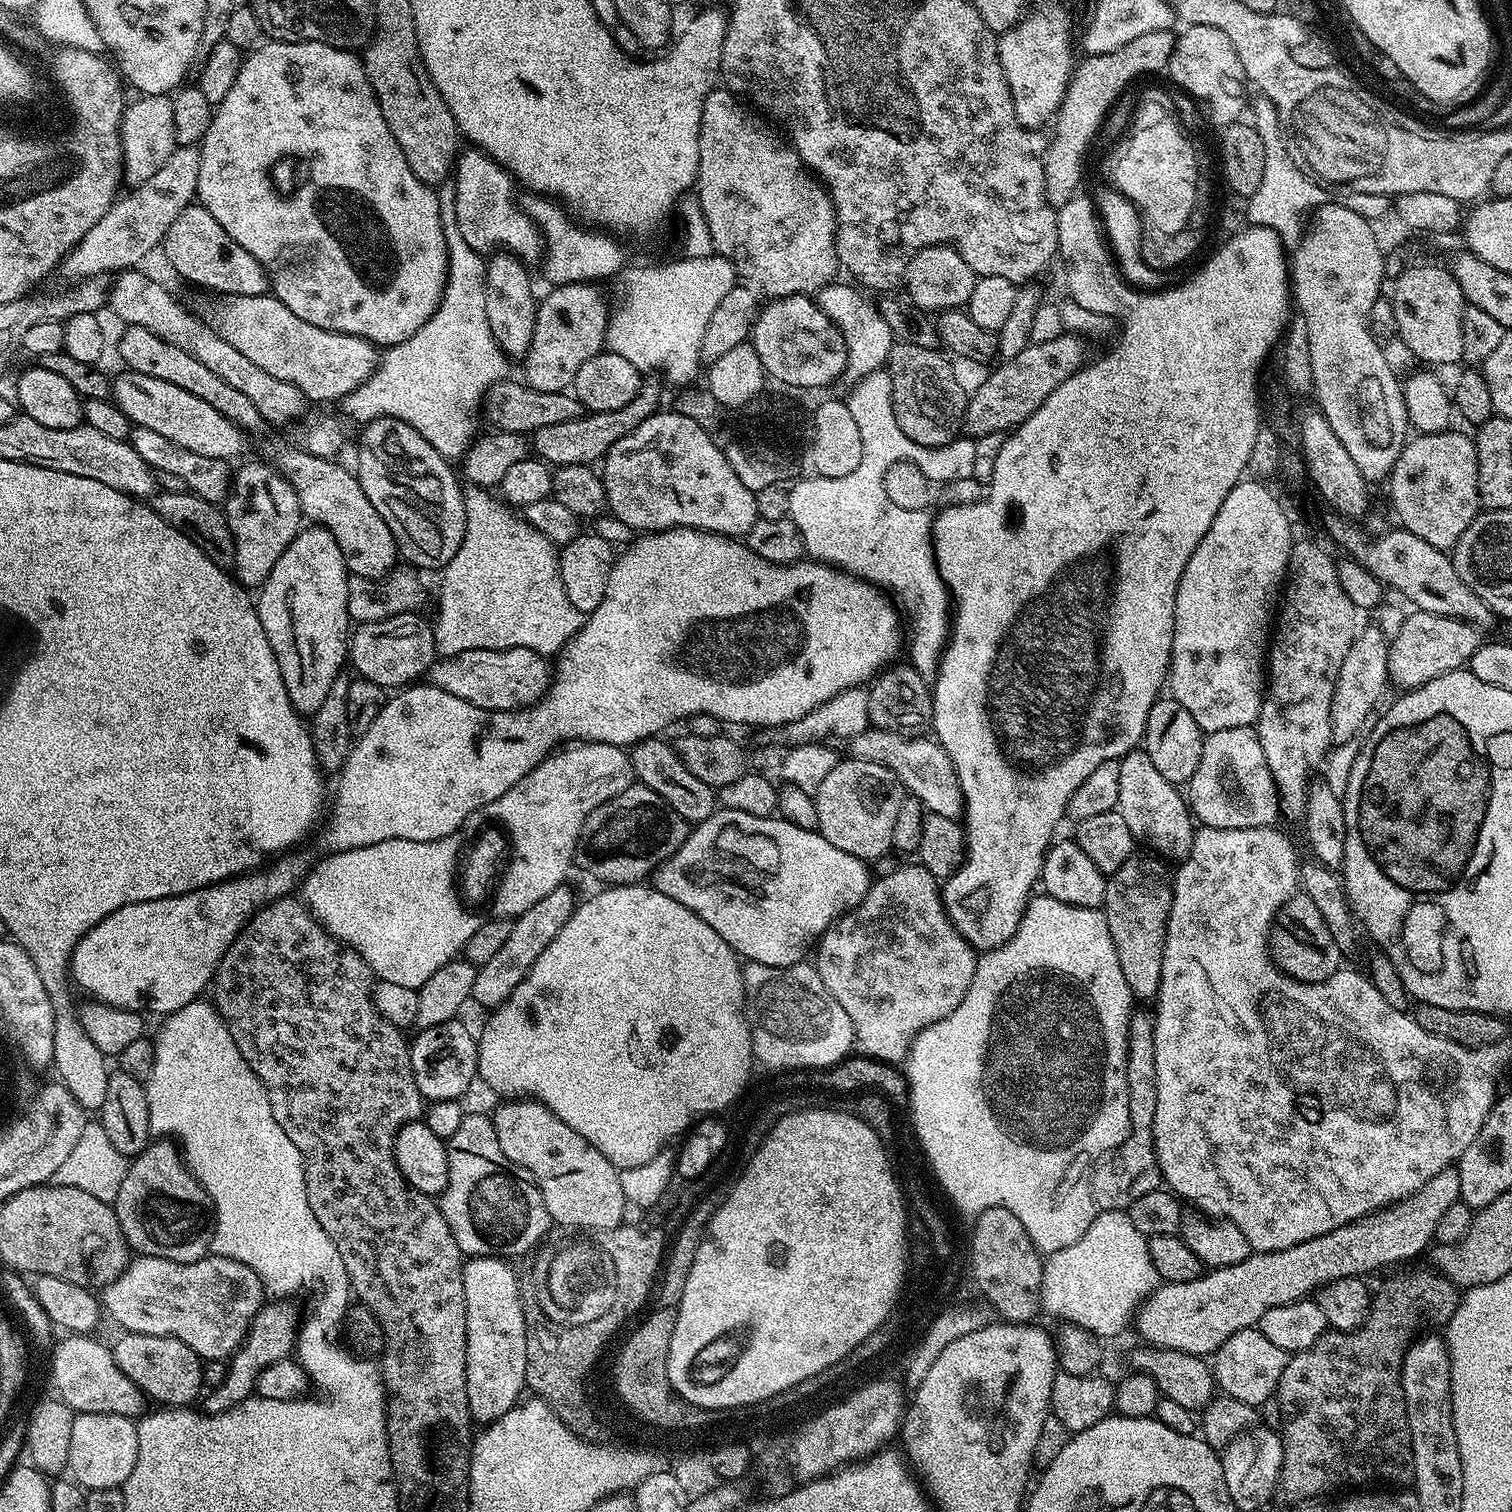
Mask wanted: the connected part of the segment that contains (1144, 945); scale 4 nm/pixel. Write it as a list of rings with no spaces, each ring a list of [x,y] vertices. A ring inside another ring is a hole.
[[[1133,854],[1116,873],[1107,877],[1102,911],[1110,926],[1110,938],[1114,938],[1114,950],[1118,950],[1118,966],[1122,966],[1126,986],[1130,986],[1137,1001],[1152,1002],[1162,982],[1162,958],[1172,905],[1173,877],[1163,859],[1147,855]]]

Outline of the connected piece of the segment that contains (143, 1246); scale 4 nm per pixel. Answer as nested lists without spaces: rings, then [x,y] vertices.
[[[160,1138],[149,1143],[148,1147],[129,1163],[128,1171],[118,1186],[114,1207],[118,1226],[122,1226],[122,1234],[133,1253],[166,1258],[183,1264],[192,1264],[195,1260],[205,1259],[209,1255],[212,1232],[216,1228],[216,1213],[212,1199],[194,1178],[194,1174],[184,1162],[181,1149],[171,1139]]]

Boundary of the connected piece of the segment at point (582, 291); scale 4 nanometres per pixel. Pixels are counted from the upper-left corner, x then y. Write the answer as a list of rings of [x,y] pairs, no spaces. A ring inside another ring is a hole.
[[[599,283],[558,285],[542,296],[536,306],[534,338],[522,358],[523,383],[534,390],[563,392],[573,387],[578,366],[594,358],[605,347],[604,331],[608,325],[609,301],[604,301]]]

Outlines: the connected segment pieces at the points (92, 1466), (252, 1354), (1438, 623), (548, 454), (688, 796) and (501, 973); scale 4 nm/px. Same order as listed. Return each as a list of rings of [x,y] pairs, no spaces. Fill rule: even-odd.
[[[81,1412],[74,1418],[74,1431],[70,1433],[70,1458],[67,1471],[85,1490],[116,1490],[130,1478],[130,1470],[134,1470],[134,1462],[138,1462],[138,1430],[136,1420],[118,1414],[90,1414]]]
[[[292,1302],[265,1303],[248,1327],[246,1338],[227,1361],[225,1377],[221,1384],[213,1387],[208,1392],[210,1393],[208,1397],[207,1395],[203,1397],[203,1400],[205,1399],[203,1411],[208,1414],[225,1412],[249,1399],[255,1393],[258,1374],[262,1374],[266,1366],[274,1362],[282,1362],[293,1355],[296,1347],[296,1334],[301,1323],[302,1312],[299,1312]]]
[[[1420,609],[1407,613],[1402,626],[1395,629],[1388,646],[1388,674],[1400,690],[1421,688],[1426,682],[1447,672],[1463,669],[1480,648],[1481,629],[1467,620],[1430,614]]]
[[[648,378],[641,383],[640,392],[626,402],[618,410],[609,412],[588,412],[579,416],[577,420],[570,422],[558,422],[558,426],[542,426],[536,432],[531,433],[530,448],[539,459],[552,466],[561,464],[586,464],[595,465],[603,461],[604,455],[618,442],[618,438],[626,438],[630,430],[634,430],[646,422],[661,407],[660,404],[660,384],[656,378]],[[536,451],[536,452],[534,452]],[[596,460],[596,461],[595,461]]]
[[[649,738],[631,745],[632,770],[635,779],[645,784],[654,794],[658,794],[676,813],[688,821],[689,825],[701,824],[710,814],[718,810],[718,792],[711,788],[702,778],[695,776],[691,770],[686,770],[686,762],[678,758],[675,747],[668,744],[664,738]]]
[[[561,886],[550,890],[550,894],[546,894],[546,898],[539,900],[535,906],[530,906],[530,910],[526,910],[526,914],[515,917],[512,920],[510,938],[506,938],[502,950],[498,950],[498,954],[494,954],[494,958],[490,958],[490,962],[477,967],[472,1000],[480,1003],[485,1010],[494,1009],[502,1002],[506,1002],[506,998],[510,998],[510,994],[514,994],[514,986],[518,986],[518,982],[522,982],[522,978],[526,978],[526,974],[530,970],[530,966],[534,966],[538,954],[542,954],[542,950],[546,950],[546,946],[550,946],[550,942],[554,942],[554,934],[558,934],[558,930],[562,930],[562,926],[566,926],[566,922],[570,922],[577,903],[578,896],[575,896],[568,886]]]

